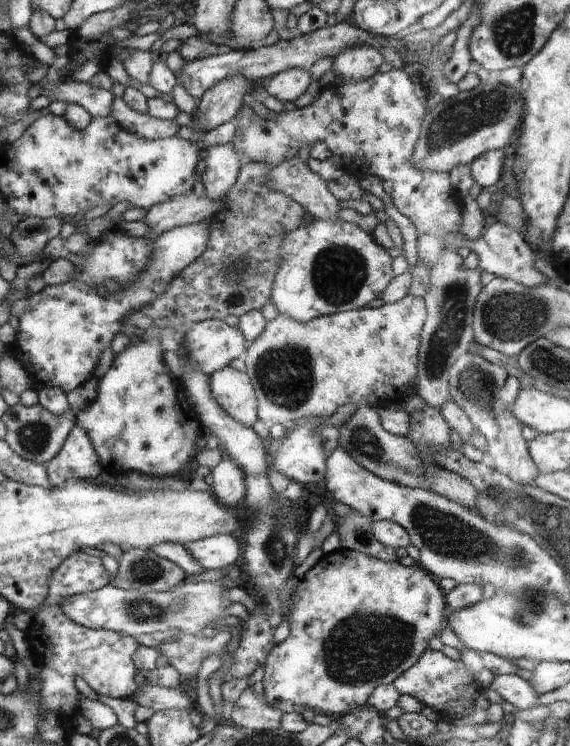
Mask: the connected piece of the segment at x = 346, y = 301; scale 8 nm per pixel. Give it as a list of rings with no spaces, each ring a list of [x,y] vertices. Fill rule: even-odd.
[[[314,219],[310,224],[303,222],[283,240],[271,301],[280,315],[304,324],[322,315],[364,308],[372,300],[380,298],[394,278],[391,267],[393,255],[380,246],[373,235],[350,220]]]

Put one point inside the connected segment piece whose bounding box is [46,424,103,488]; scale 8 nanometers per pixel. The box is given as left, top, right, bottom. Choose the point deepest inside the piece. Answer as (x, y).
(77, 460)

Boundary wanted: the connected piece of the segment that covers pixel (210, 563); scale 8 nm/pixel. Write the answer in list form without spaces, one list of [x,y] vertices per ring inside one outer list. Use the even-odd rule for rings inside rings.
[[[212,535],[190,541],[185,544],[185,549],[204,570],[226,570],[240,556],[237,538],[232,535]]]

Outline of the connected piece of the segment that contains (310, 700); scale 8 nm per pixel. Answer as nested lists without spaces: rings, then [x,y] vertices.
[[[342,548],[324,552],[323,557],[316,562],[316,565],[299,579],[295,591],[292,593],[293,603],[288,616],[285,618],[289,622],[289,636],[281,643],[274,645],[266,657],[262,679],[265,701],[270,706],[286,713],[294,710],[300,712],[302,709],[312,708],[318,714],[328,715],[335,719],[358,711],[360,706],[367,703],[369,696],[377,686],[389,685],[393,680],[396,680],[397,676],[416,664],[420,655],[429,648],[429,640],[434,636],[440,636],[440,631],[448,626],[446,616],[444,616],[444,608],[447,604],[445,595],[446,592],[441,589],[438,580],[427,573],[418,563],[412,566],[404,566],[398,560],[382,561],[364,553]]]

